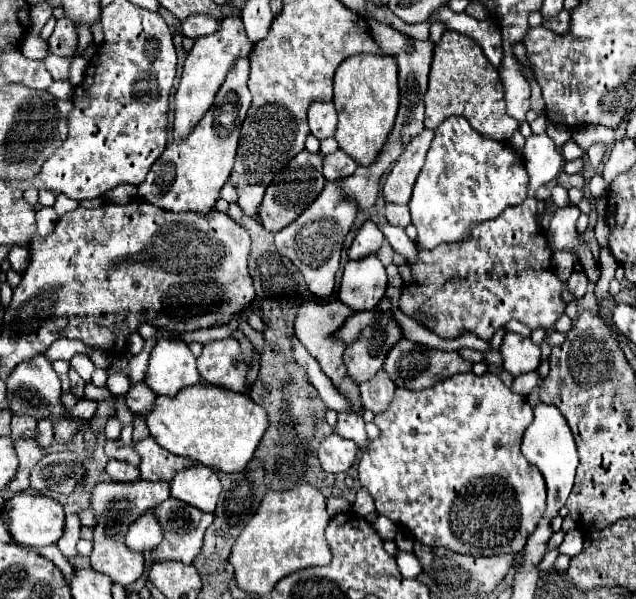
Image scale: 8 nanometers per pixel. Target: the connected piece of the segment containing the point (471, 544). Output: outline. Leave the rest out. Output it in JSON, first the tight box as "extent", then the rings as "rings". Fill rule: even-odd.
{"extent":[358,372,546,556],"rings":[[[472,372],[466,374],[456,374],[450,376],[438,384],[434,384],[432,388],[426,390],[408,390],[408,388],[396,388],[394,400],[388,406],[386,412],[376,414],[374,422],[378,424],[378,428],[382,430],[378,440],[372,440],[358,464],[358,480],[362,484],[362,488],[366,488],[376,504],[378,514],[388,516],[400,530],[406,530],[408,534],[412,534],[412,538],[424,546],[442,546],[448,548],[456,554],[470,554],[470,556],[500,556],[500,554],[516,554],[526,546],[528,536],[534,532],[534,528],[538,526],[538,522],[542,520],[544,512],[546,512],[546,484],[544,484],[544,476],[538,472],[538,468],[534,468],[532,464],[526,462],[526,458],[520,452],[520,440],[524,434],[524,428],[530,426],[532,422],[532,408],[526,400],[526,396],[514,394],[506,384],[502,384],[502,380],[490,372],[476,376]]]}

